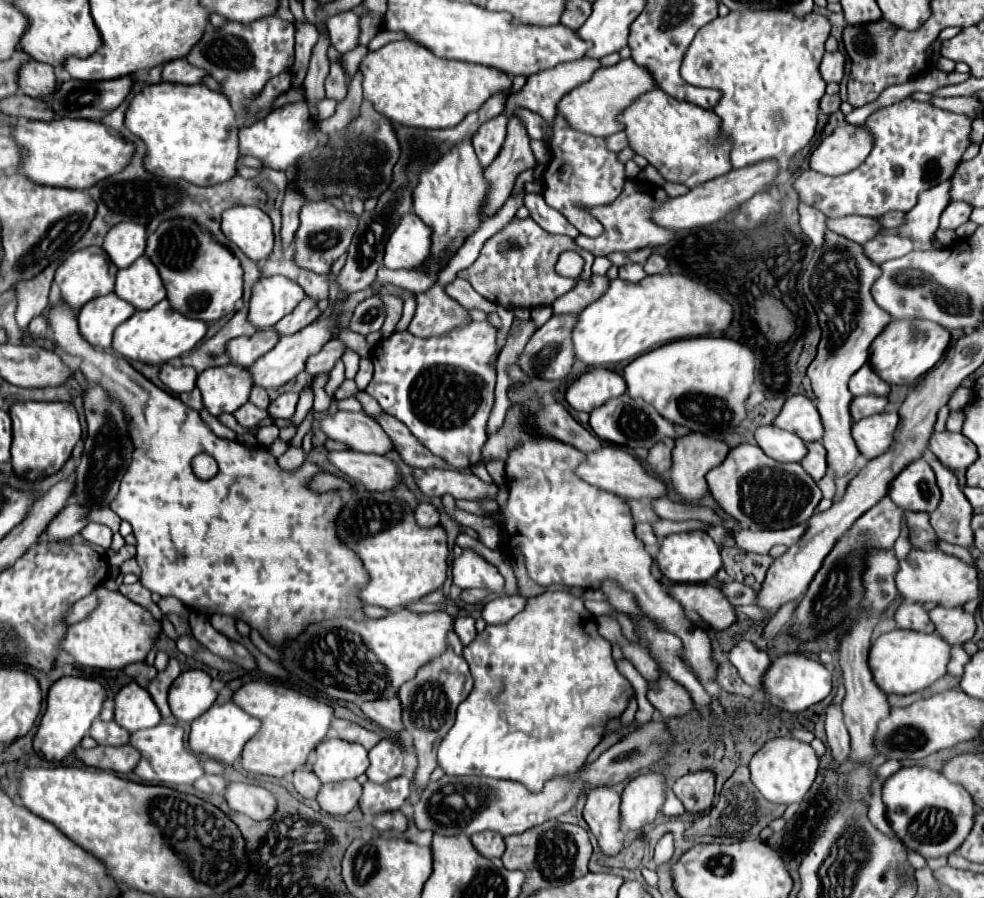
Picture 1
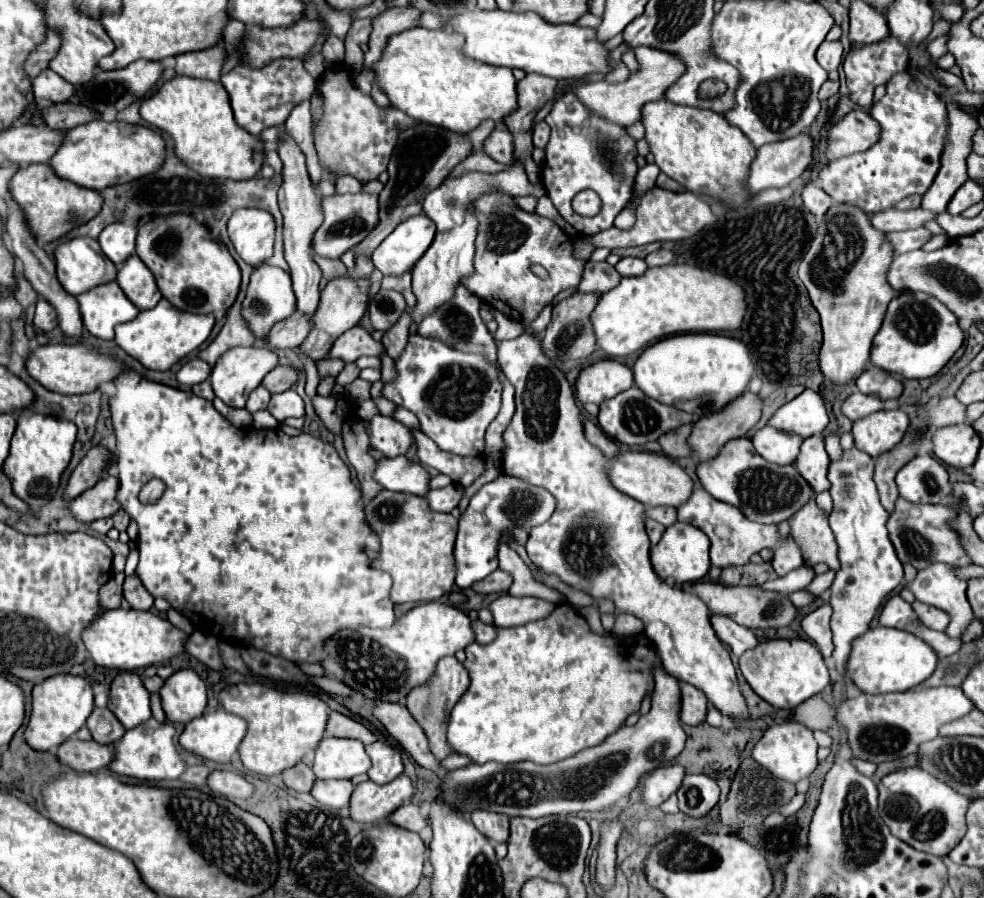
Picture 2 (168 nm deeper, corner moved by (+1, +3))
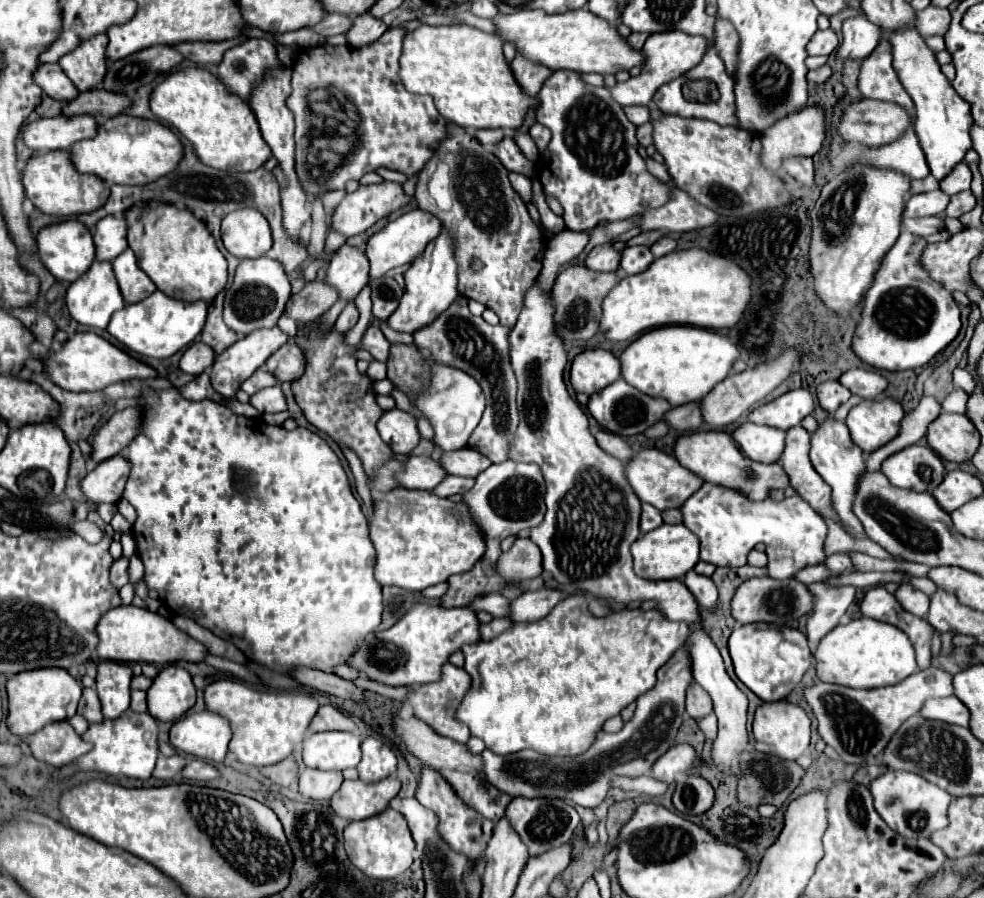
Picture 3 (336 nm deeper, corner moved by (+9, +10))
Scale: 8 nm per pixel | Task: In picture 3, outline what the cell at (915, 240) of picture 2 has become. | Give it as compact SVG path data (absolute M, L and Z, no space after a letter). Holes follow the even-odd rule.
M940 215L934 217L922 217L922 219L904 219L904 227L914 233L914 235L922 235L928 237L940 229L944 229L944 219Z

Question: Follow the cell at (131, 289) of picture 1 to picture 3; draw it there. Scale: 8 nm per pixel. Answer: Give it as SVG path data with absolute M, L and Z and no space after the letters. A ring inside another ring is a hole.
M126 249L120 257L116 257L112 261L112 267L114 267L118 287L120 287L126 303L138 303L156 291L156 285L138 267L138 261L136 261L132 249Z

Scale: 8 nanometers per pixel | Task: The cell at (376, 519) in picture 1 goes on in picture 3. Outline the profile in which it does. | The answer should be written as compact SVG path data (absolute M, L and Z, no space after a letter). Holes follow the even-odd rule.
M404 487L388 491L374 503L370 539L376 547L376 581L408 591L422 591L454 573L470 571L486 551L484 533L478 529L468 505L442 499L432 491L410 491Z

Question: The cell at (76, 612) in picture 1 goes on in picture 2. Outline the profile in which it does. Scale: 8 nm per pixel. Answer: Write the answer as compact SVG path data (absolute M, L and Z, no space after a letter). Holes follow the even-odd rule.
M120 572L120 574L114 574L114 576L100 588L100 608L102 608L102 612L120 606L122 582L124 582L124 574Z

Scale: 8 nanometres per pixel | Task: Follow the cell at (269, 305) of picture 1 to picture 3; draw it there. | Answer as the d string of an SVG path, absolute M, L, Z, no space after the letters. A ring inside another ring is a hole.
M268 257L258 259L244 259L236 267L234 283L230 289L226 289L224 299L224 323L236 331L240 337L246 337L248 333L264 327L274 327L290 299L290 281L284 273L282 265Z

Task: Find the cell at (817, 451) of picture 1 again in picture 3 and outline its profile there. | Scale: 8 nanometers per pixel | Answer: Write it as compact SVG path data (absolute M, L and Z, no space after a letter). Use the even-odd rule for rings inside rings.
M802 425L788 429L786 447L780 457L782 469L786 471L794 491L804 501L808 501L816 513L836 521L842 527L838 517L834 517L834 509L830 509L830 487L818 477L816 469L808 459L808 451L810 451L810 433Z

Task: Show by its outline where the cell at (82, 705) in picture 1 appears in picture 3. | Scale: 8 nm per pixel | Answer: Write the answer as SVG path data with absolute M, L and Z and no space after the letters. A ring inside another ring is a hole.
M32 669L10 677L6 681L6 693L8 693L6 725L14 735L26 737L40 731L48 723L68 721L70 717L74 717L82 695L82 687L74 677L70 677L66 669Z

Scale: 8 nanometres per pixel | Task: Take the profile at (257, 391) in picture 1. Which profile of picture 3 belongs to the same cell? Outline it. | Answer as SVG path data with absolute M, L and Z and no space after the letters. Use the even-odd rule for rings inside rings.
M290 339L274 355L270 355L270 359L266 361L266 369L270 369L270 373L274 373L278 381L294 381L302 375L300 357L302 357L302 369L304 369L306 365L304 355L300 355L300 347L296 345L296 339Z

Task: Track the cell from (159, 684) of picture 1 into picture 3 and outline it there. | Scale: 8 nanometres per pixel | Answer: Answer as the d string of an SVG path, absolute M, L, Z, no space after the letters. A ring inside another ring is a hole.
M132 691L130 709L136 711L136 713L144 713L146 711L146 693L144 691Z

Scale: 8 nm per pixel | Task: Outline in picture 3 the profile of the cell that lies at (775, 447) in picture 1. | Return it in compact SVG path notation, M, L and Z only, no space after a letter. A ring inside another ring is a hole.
M746 421L732 433L732 437L750 459L758 463L776 463L784 451L786 433L782 429Z

